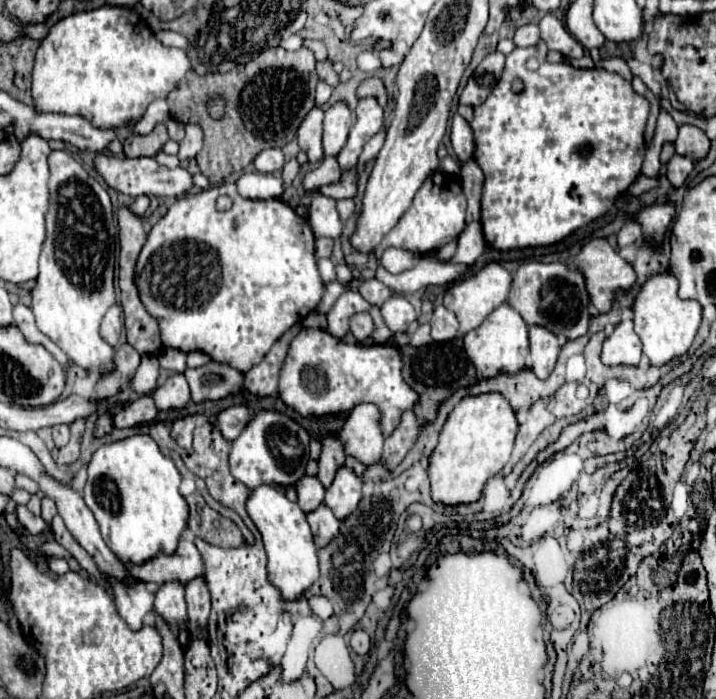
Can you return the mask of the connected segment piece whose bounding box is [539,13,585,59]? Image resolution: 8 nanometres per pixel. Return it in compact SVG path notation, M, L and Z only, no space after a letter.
M547 13L541 23L539 23L539 29L541 29L541 39L547 43L549 49L553 51L559 51L563 53L565 57L573 59L573 57L583 57L585 55L585 49L579 45L579 41L567 31L565 23L561 19L557 19L555 15Z

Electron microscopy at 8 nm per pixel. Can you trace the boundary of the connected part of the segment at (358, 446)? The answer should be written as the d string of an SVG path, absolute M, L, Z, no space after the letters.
M361 403L351 409L339 437L345 445L345 453L359 459L363 465L371 465L381 459L383 431L381 409L373 403Z

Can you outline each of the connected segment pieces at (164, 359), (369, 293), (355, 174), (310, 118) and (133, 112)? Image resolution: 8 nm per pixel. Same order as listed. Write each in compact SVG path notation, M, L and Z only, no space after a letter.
M165 347L159 355L157 355L157 361L163 369L171 369L175 373L183 373L185 371L185 353L183 351L177 351L177 349L169 349Z
M369 279L369 281L365 281L361 287L359 287L359 293L363 295L363 299L365 301L369 301L371 305L381 305L387 297L391 297L393 293L389 291L389 287L385 287L381 281L377 281L377 279Z
M351 169L347 173L347 177L341 177L337 183L325 185L319 191L333 197L333 199L347 199L347 197L355 197L357 193L357 183L359 183L359 171Z
M313 107L307 117L303 119L303 123L299 125L297 131L297 139L301 149L309 155L309 161L315 163L317 159L323 157L323 147L321 147L321 133L323 133L323 109L321 107Z
M103 5L93 11L63 17L49 29L35 55L31 95L37 113L81 115L93 121L93 125L119 127L127 121L139 121L147 105L155 97L167 97L189 69L191 59L187 53L177 47L165 47L161 41L157 41L149 25L135 13L135 9Z

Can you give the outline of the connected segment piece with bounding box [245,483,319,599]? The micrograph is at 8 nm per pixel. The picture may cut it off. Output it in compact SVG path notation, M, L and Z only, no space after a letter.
M267 483L251 489L245 507L251 521L255 523L255 527L263 537L263 545L269 559L267 561L269 581L281 591L283 599L297 599L319 577L317 547L313 543L313 535L307 525L305 513L299 509L295 501L287 499L285 493L281 493L279 489Z

